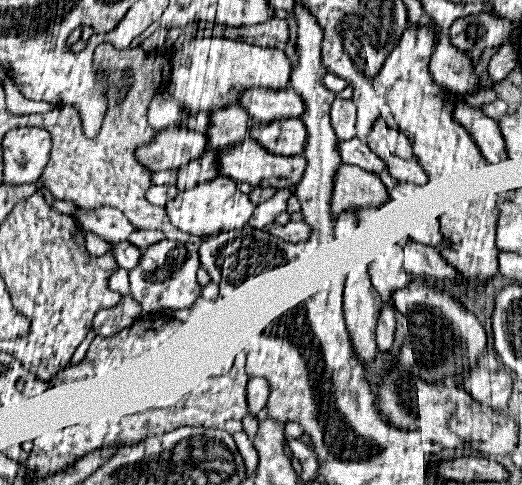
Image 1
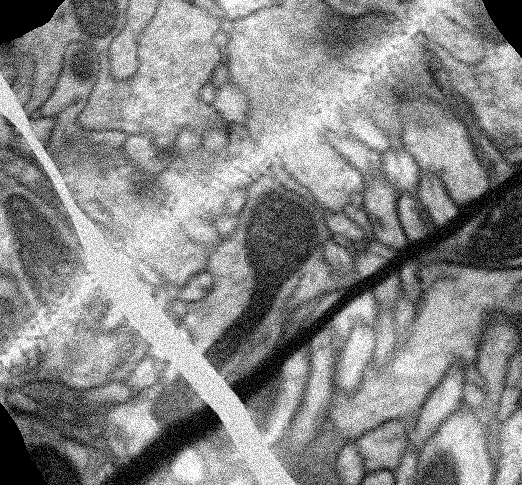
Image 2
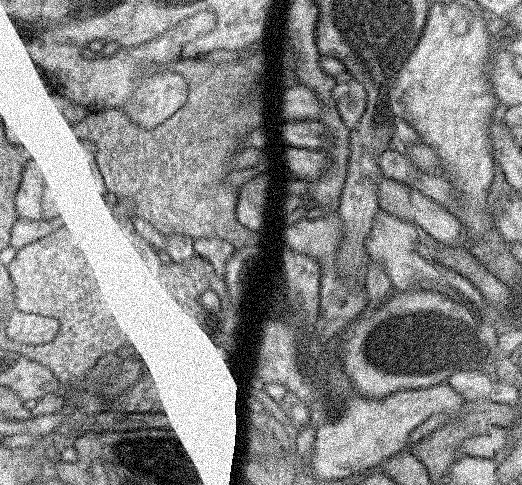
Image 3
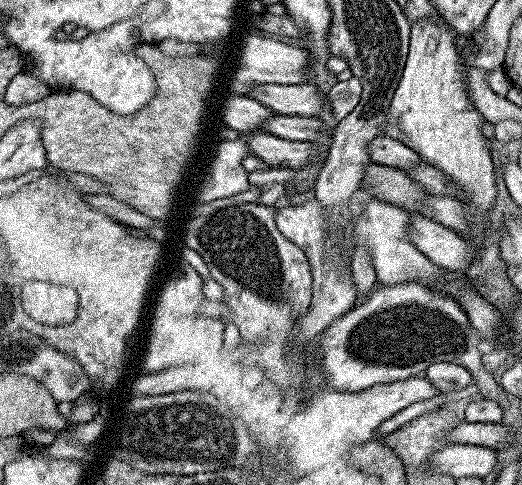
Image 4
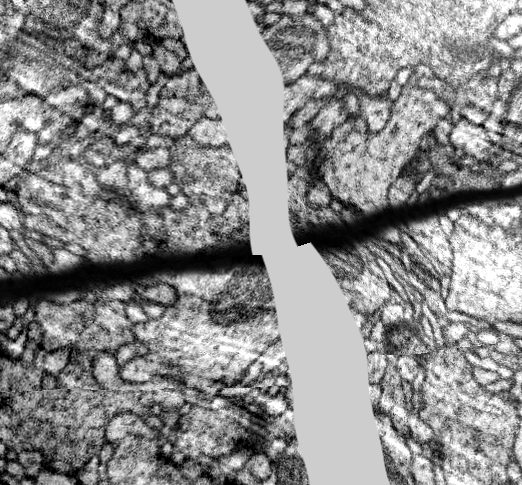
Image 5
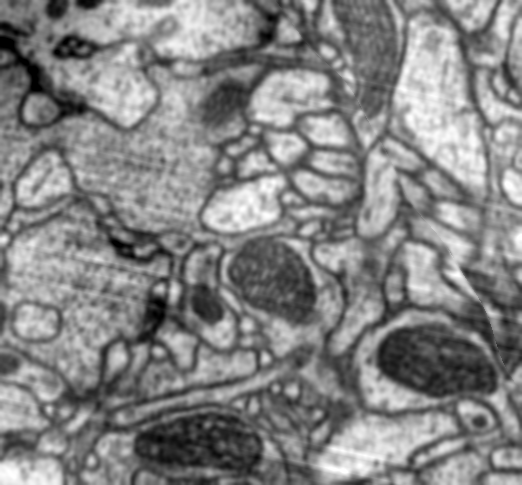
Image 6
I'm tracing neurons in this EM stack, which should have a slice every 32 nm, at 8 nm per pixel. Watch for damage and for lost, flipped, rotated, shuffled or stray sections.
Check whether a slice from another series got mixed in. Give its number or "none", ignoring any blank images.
5

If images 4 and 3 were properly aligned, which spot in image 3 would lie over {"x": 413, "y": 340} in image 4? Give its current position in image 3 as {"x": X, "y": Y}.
{"x": 436, "y": 346}

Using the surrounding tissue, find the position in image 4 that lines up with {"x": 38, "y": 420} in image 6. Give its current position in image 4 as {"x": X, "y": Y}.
{"x": 54, "y": 419}

